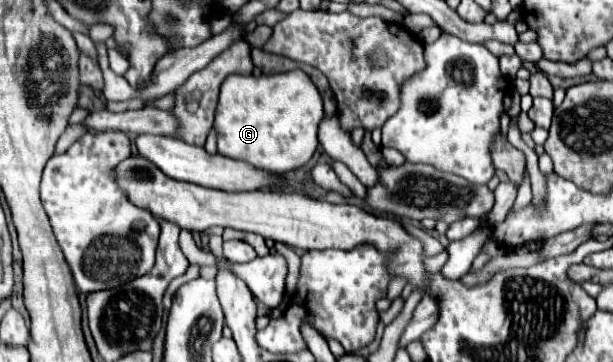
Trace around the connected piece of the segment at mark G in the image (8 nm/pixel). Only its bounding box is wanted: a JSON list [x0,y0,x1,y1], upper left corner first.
[215,70,323,174]

